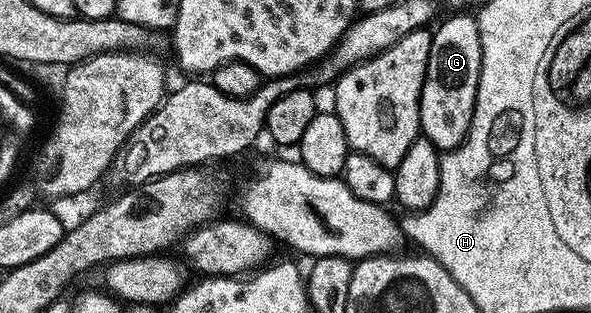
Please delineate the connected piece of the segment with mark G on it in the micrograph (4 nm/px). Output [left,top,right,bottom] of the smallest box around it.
[421,16,483,152]

